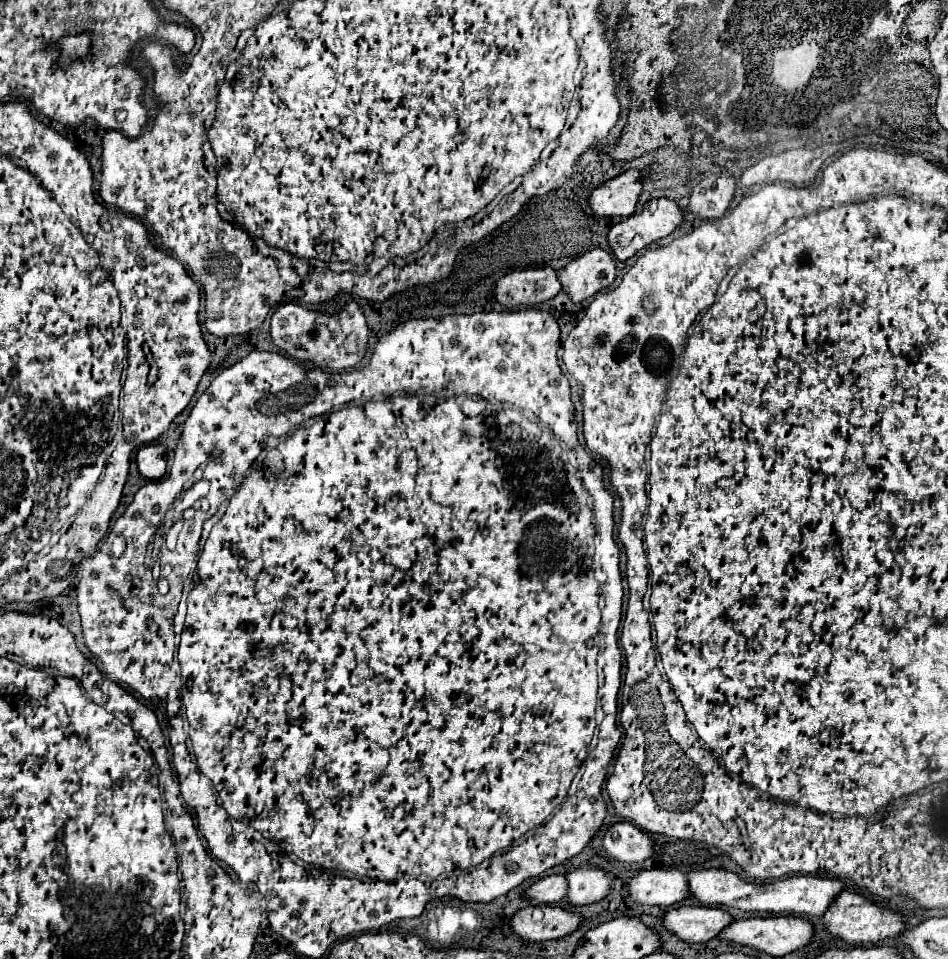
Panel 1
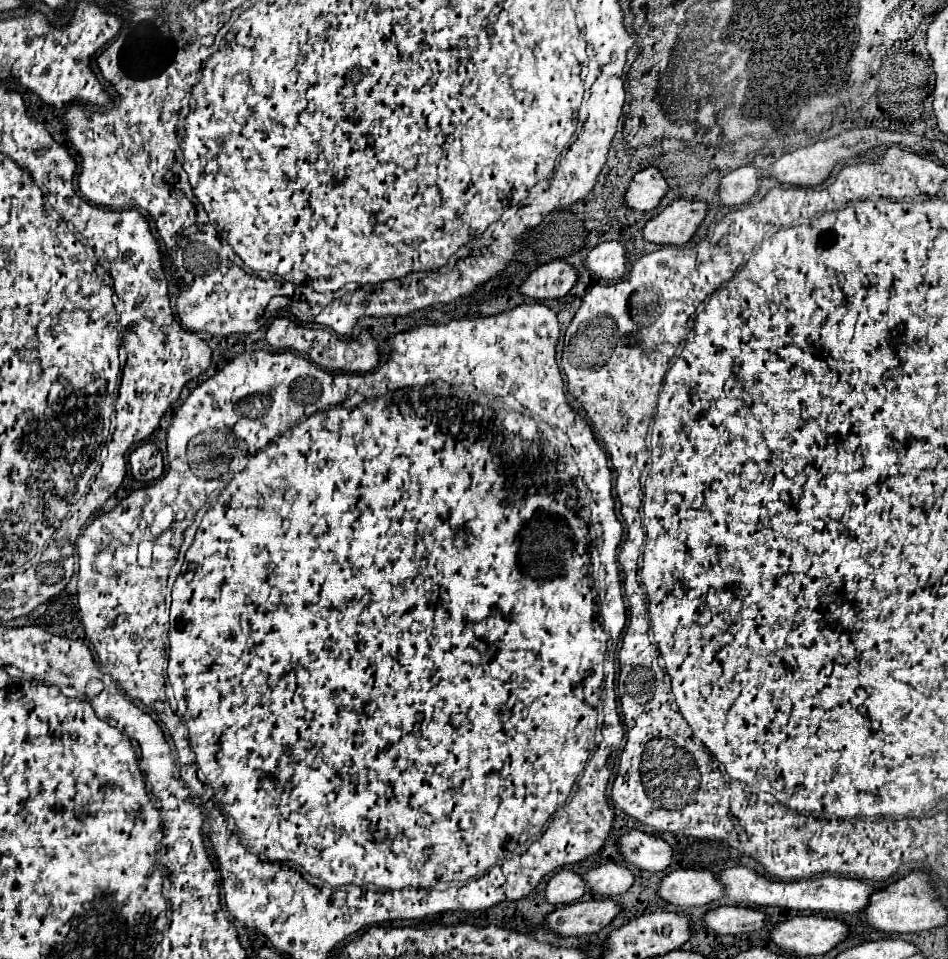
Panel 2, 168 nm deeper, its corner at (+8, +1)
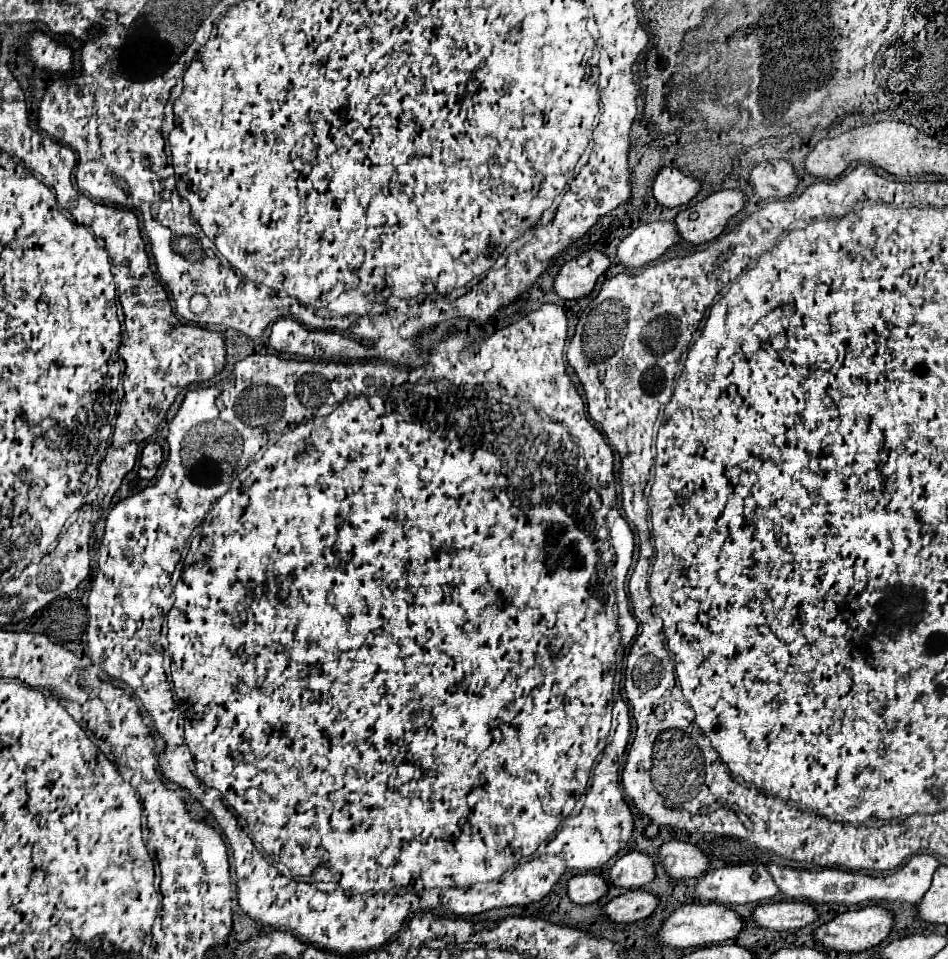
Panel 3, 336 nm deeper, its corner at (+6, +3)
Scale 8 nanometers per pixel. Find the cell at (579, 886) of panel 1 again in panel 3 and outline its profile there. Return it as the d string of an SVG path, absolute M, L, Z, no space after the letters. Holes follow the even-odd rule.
M631 851L615 861L609 869L609 879L613 885L623 889L639 889L655 877L655 863L651 857Z

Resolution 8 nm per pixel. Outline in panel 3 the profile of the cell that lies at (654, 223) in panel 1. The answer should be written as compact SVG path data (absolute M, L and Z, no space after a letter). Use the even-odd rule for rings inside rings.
M735 189L713 193L691 209L677 213L675 227L685 241L691 241L695 245L707 243L723 231L729 217L743 209L745 199L747 197Z

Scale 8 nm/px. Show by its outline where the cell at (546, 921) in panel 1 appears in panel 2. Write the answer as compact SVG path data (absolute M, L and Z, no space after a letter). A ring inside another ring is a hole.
M589 899L561 907L547 917L547 927L559 935L589 935L607 927L623 907L613 899Z

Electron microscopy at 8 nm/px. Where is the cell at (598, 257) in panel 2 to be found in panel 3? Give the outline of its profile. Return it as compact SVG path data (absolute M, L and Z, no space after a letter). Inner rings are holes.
M647 223L627 235L617 245L615 255L625 269L637 269L651 263L679 241L681 237L673 223Z

